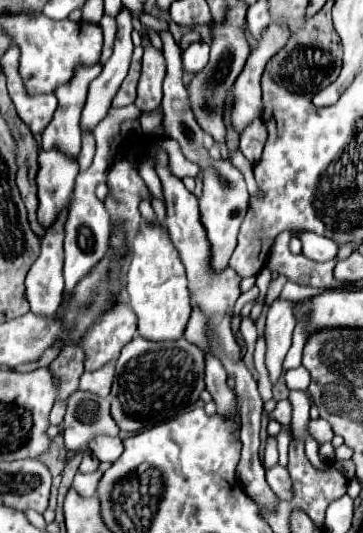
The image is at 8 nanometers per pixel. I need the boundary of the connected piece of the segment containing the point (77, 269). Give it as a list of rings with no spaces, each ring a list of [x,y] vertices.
[[[126,105],[126,107],[110,107],[108,115],[104,121],[100,121],[100,125],[94,129],[94,137],[96,137],[96,151],[91,166],[82,171],[76,179],[74,185],[74,193],[66,211],[66,221],[64,221],[64,281],[66,281],[66,289],[64,293],[68,295],[74,285],[104,257],[106,249],[108,249],[108,237],[110,237],[110,227],[108,227],[108,215],[106,209],[102,207],[102,203],[98,203],[95,190],[98,181],[105,181],[107,174],[112,166],[110,156],[110,145],[116,135],[120,135],[120,127],[124,121],[134,121],[138,119],[140,113],[134,105]]]

